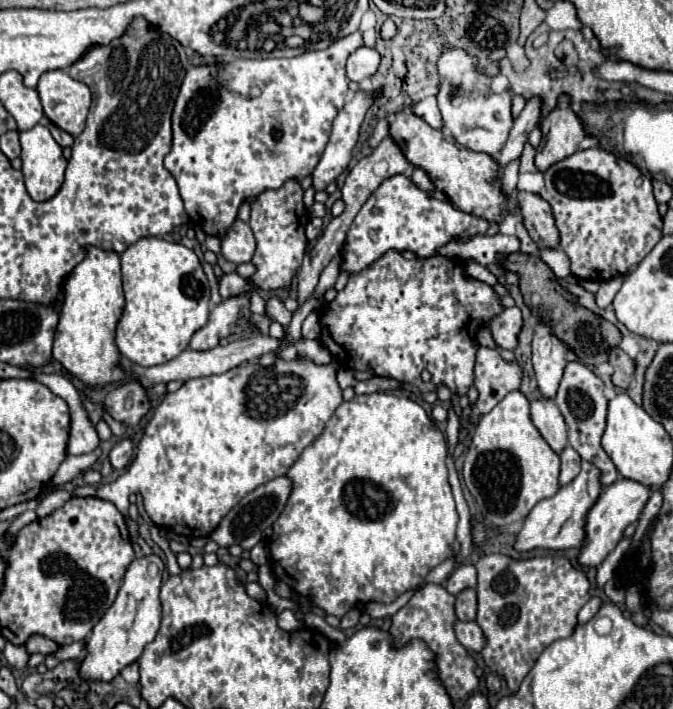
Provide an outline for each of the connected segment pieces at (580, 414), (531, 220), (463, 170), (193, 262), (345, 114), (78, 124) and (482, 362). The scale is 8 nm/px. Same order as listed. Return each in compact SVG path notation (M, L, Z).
M568 362L554 402L566 420L570 446L582 456L582 460L596 464L596 468L600 468L600 484L610 486L618 480L618 470L600 444L606 428L606 412L608 412L608 400L604 398L602 388L604 388L602 380L596 374L592 374L586 366L582 366L580 362Z
M516 192L518 208L522 212L524 228L538 248L556 248L558 246L558 230L554 224L552 208L538 194L532 192Z
M398 112L396 118L390 120L390 136L404 148L406 160L428 172L432 184L438 192L442 192L456 208L480 216L488 222L500 222L506 210L504 194L500 192L498 164L482 152L474 152L462 144L458 144L452 136L446 136L442 130L434 130L424 124L420 116L412 112Z
M140 238L126 252L122 252L122 280L126 294L126 308L116 328L116 346L124 358L144 368L164 364L184 352L190 338L200 330L210 316L210 284L202 270L198 256L176 242L166 242L164 238Z
M358 90L354 94L354 98L350 102L346 102L346 106L334 118L328 146L326 146L318 166L312 172L314 190L324 190L330 182L334 182L348 168L348 164L352 160L352 150L358 142L360 124L376 96L378 96L378 92Z
M50 70L42 74L36 90L54 126L72 136L84 130L90 108L90 88L84 82L74 80L66 70Z
M480 346L474 366L474 386L478 388L478 400L470 406L470 424L488 414L508 392L518 390L522 380L522 368L518 362L506 362L496 348Z

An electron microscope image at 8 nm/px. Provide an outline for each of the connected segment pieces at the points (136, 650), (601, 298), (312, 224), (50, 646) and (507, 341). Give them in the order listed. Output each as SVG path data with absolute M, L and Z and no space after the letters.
M154 554L142 556L130 564L126 570L124 582L120 586L120 592L114 600L114 604L108 608L108 612L100 618L100 622L92 628L90 636L84 642L86 656L80 662L80 678L90 682L112 682L126 666L134 664L144 646L150 644L160 628L160 586L162 576L158 572L158 564L162 560Z
M614 278L614 280L602 282L602 284L600 284L600 290L596 292L596 304L598 304L600 308L610 308L610 304L612 304L614 296L618 294L620 286L622 286L622 278Z
M312 217L308 224L306 224L305 228L305 234L308 241L312 241L316 238L318 238L322 231L323 231L324 225L322 218L318 217Z
M32 636L26 642L28 652L40 652L40 654L52 654L58 650L58 644L54 640L48 640L46 636Z
M516 306L504 308L500 314L492 316L492 320L488 322L488 328L490 328L492 338L494 338L498 348L514 350L516 348L516 336L522 328L522 314Z

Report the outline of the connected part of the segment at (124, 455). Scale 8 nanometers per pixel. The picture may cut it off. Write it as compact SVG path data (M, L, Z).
M122 438L122 440L112 448L112 452L110 452L110 464L112 464L112 468L116 468L116 470L126 468L128 462L130 462L130 456L132 456L132 440Z

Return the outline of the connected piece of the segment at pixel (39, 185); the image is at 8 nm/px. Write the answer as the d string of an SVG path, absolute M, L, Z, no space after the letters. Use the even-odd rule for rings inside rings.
M36 124L30 130L22 130L20 132L20 144L22 144L22 156L20 156L22 158L22 174L24 174L24 180L26 180L28 194L36 202L50 200L52 196L56 196L56 192L64 184L66 158L62 156L62 148L56 144L56 140L52 138L50 130L44 124Z

